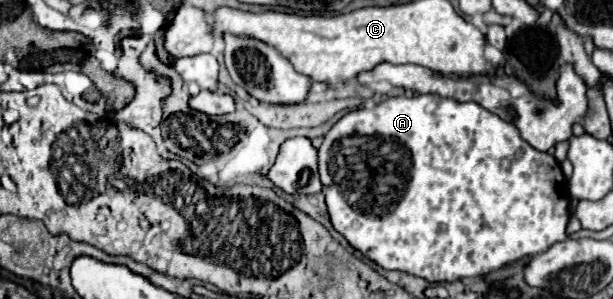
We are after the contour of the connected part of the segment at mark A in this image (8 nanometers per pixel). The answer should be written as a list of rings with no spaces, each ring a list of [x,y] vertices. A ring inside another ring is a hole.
[[[432,95],[392,97],[392,99],[386,99],[384,103],[376,105],[374,109],[358,109],[358,111],[346,113],[346,115],[324,135],[324,143],[322,143],[322,147],[318,149],[318,169],[320,169],[320,179],[322,179],[322,185],[324,185],[322,193],[326,195],[326,205],[328,205],[330,221],[332,221],[334,229],[336,229],[340,235],[344,235],[346,241],[348,241],[356,251],[360,251],[364,257],[372,259],[376,265],[380,265],[380,267],[384,267],[384,269],[392,269],[392,271],[404,271],[404,273],[410,273],[410,275],[428,279],[430,283],[454,283],[454,281],[460,281],[460,279],[464,279],[464,277],[480,277],[480,275],[486,275],[486,273],[490,273],[490,271],[496,271],[496,269],[500,269],[500,267],[504,267],[504,265],[508,265],[508,263],[514,263],[514,261],[518,261],[518,259],[522,259],[522,257],[532,257],[532,255],[536,255],[536,253],[542,253],[542,251],[550,249],[554,243],[564,241],[564,239],[566,239],[566,225],[568,225],[570,213],[568,213],[568,205],[562,205],[562,201],[564,201],[562,189],[564,189],[564,185],[566,185],[566,179],[564,179],[564,173],[562,173],[560,165],[556,163],[556,159],[554,159],[550,153],[540,153],[540,151],[532,149],[532,147],[520,137],[518,129],[516,129],[512,123],[502,121],[500,117],[496,117],[494,113],[488,113],[486,109],[482,109],[482,107],[476,105],[476,103],[464,103],[464,105],[460,105],[458,101],[452,101],[452,99],[440,99],[438,105],[436,105],[434,109],[430,109],[430,107],[428,107],[430,101],[432,101]]]

